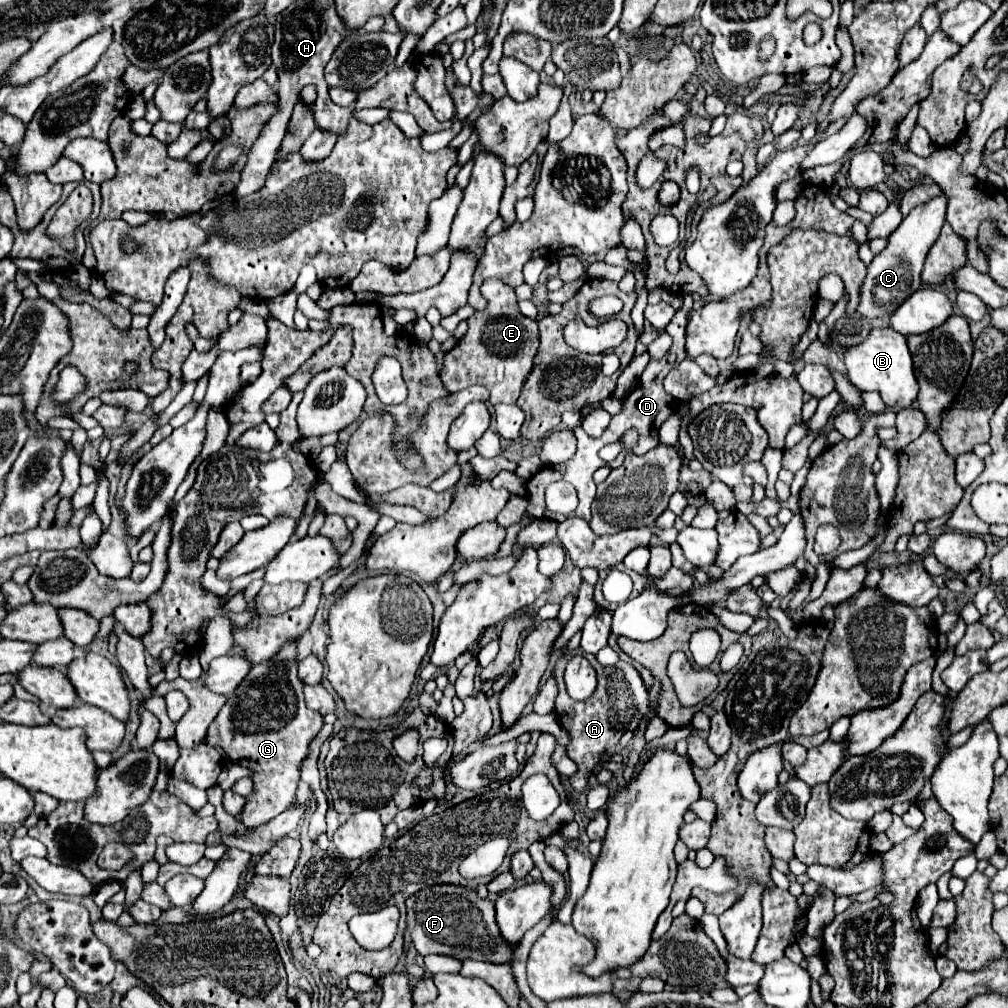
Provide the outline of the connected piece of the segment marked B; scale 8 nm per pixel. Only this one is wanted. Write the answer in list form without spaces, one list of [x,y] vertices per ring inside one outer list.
[[[876,328],[868,334],[868,338],[858,344],[850,346],[844,364],[848,368],[848,378],[858,390],[876,390],[882,394],[882,400],[892,410],[902,410],[914,406],[918,398],[918,380],[914,374],[914,360],[906,338],[892,328]]]

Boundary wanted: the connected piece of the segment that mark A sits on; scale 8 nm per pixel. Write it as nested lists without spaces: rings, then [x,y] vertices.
[[[576,648],[564,656],[558,658],[556,666],[554,666],[554,678],[558,687],[558,696],[556,696],[556,713],[560,724],[570,732],[572,740],[568,746],[568,756],[578,764],[578,772],[570,778],[572,786],[576,790],[582,790],[586,786],[586,778],[590,776],[594,764],[600,762],[600,758],[604,756],[604,752],[618,748],[620,736],[628,730],[636,730],[642,716],[646,714],[648,708],[648,698],[646,698],[646,688],[642,684],[642,678],[638,676],[636,668],[632,664],[626,662],[618,662],[616,666],[600,666],[594,654],[584,654],[584,658],[592,664],[592,668],[598,674],[598,688],[596,692],[584,700],[584,702],[576,702],[568,696],[564,683],[564,671],[566,662],[576,656],[576,654],[584,654],[582,648]]]

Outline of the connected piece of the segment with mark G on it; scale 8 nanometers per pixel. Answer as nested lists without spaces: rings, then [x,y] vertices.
[[[296,642],[282,648],[278,658],[256,664],[242,686],[228,694],[226,706],[218,712],[206,734],[210,746],[222,746],[232,762],[240,762],[254,772],[254,794],[246,798],[242,824],[260,826],[278,816],[294,802],[298,786],[298,766],[308,754],[308,742],[324,726],[322,716],[308,710],[296,666]]]

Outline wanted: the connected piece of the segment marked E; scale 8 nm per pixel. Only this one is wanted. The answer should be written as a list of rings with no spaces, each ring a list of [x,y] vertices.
[[[486,280],[480,292],[488,300],[488,306],[468,318],[468,332],[450,352],[444,354],[440,376],[450,392],[480,384],[488,388],[492,404],[514,404],[532,372],[532,360],[540,346],[538,322],[526,318],[518,310],[518,304],[514,304],[514,290],[504,282]]]

